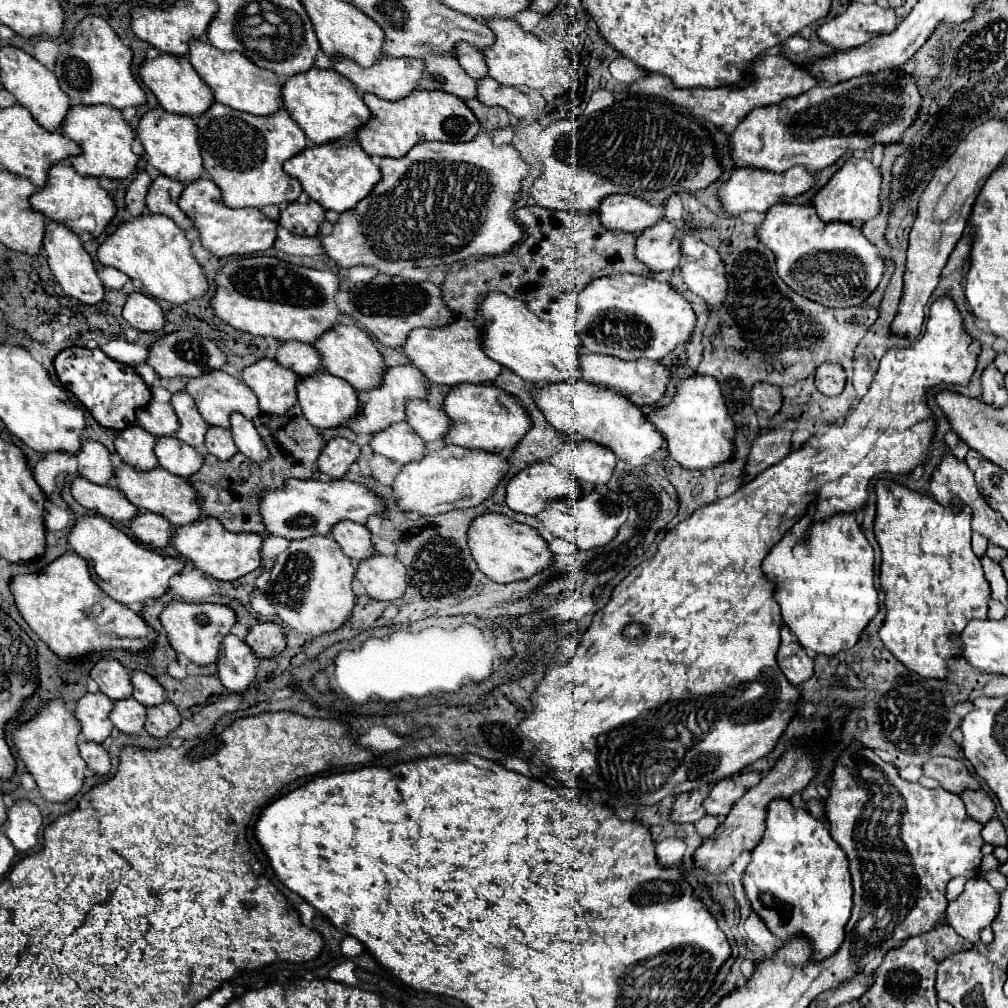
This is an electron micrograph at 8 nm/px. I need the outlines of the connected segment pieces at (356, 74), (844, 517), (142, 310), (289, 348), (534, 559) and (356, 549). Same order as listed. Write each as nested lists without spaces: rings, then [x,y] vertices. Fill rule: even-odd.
[[[381,58],[377,66],[361,68],[349,60],[333,60],[333,68],[349,78],[357,90],[371,92],[383,100],[401,100],[413,90],[419,90],[419,80],[425,70],[419,58]]]
[[[839,514],[825,522],[811,524],[811,518],[803,518],[803,522],[795,524],[767,554],[763,562],[763,570],[769,580],[777,582],[779,588],[775,598],[781,606],[783,622],[795,634],[797,642],[803,648],[813,650],[815,654],[835,656],[843,650],[849,650],[859,640],[861,632],[879,612],[879,592],[873,584],[873,548],[863,536],[859,524],[853,514]],[[803,536],[809,536],[807,544]]]
[[[141,292],[129,294],[123,308],[123,318],[141,332],[159,332],[165,326],[165,316],[157,300]]]
[[[281,342],[279,350],[277,350],[277,360],[285,368],[293,370],[295,374],[299,374],[303,378],[325,370],[321,354],[313,346],[301,344],[301,342]]]
[[[483,514],[475,518],[469,528],[469,548],[479,570],[499,584],[527,580],[553,564],[553,554],[541,534],[503,514]]]
[[[349,520],[339,522],[337,526],[333,526],[331,536],[337,540],[343,554],[349,558],[367,560],[375,554],[375,548],[371,542],[371,532],[363,524],[355,524]]]

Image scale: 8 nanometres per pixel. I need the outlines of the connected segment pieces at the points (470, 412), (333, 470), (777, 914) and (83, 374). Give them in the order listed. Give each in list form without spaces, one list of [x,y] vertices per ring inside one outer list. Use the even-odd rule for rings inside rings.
[[[461,384],[451,388],[445,398],[445,412],[451,418],[451,430],[443,440],[447,444],[457,444],[463,448],[509,454],[519,444],[519,440],[531,430],[531,418],[523,404],[513,394],[491,384]]]
[[[331,438],[317,458],[317,468],[329,478],[343,478],[349,466],[357,460],[359,446],[347,438]]]
[[[783,798],[769,804],[767,830],[753,850],[751,864],[745,868],[743,888],[753,912],[761,916],[779,944],[793,936],[803,936],[811,942],[815,962],[829,958],[843,944],[845,924],[853,906],[849,864],[827,826],[805,808],[795,808]]]
[[[67,348],[55,358],[55,370],[59,382],[77,396],[77,400],[91,412],[91,416],[103,428],[125,430],[135,424],[135,412],[145,408],[151,402],[151,390],[143,382],[143,378],[131,368],[121,362],[111,360],[99,348]]]

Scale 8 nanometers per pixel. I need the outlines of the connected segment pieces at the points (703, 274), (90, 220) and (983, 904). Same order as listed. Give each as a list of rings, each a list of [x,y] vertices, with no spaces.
[[[681,234],[681,242],[683,256],[679,268],[687,288],[701,296],[707,306],[723,306],[727,296],[727,272],[721,256],[693,234]]]
[[[71,164],[53,166],[53,170],[49,172],[47,186],[33,196],[31,206],[37,212],[45,214],[49,220],[69,226],[69,229],[77,235],[88,232],[93,236],[101,236],[117,214],[113,198],[105,188],[99,186],[99,180],[89,176],[79,176]]]
[[[973,878],[965,884],[965,890],[957,896],[957,900],[951,900],[945,910],[945,924],[951,926],[959,936],[963,936],[969,942],[979,940],[979,932],[989,926],[999,914],[999,894],[991,888],[991,884],[983,878]]]

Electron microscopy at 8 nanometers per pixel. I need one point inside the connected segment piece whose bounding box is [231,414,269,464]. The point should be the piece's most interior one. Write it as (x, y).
(248, 441)

